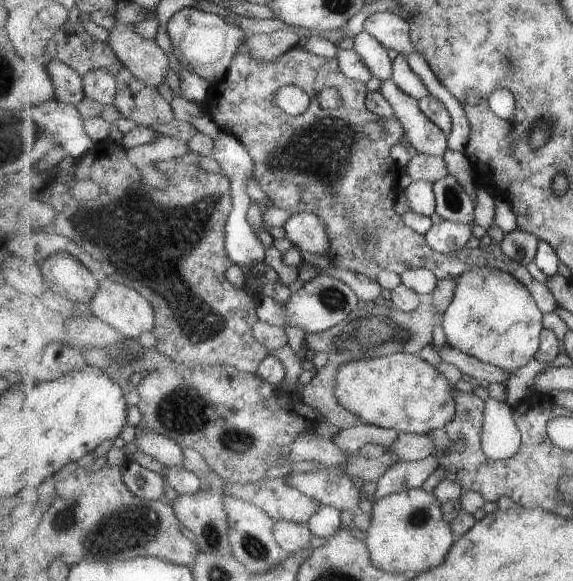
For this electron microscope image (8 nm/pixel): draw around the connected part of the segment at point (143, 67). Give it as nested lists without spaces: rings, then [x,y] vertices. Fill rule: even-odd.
[[[118,22],[107,39],[124,65],[141,82],[152,87],[165,84],[170,70],[170,57],[156,39],[147,40],[136,33],[134,24]]]

